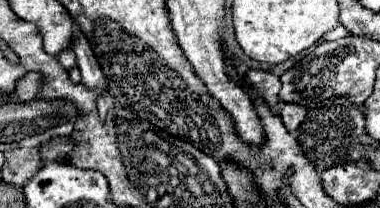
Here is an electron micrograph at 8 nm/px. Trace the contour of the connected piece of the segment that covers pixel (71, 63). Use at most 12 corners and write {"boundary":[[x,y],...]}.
{"boundary":[[71,45],[57,55],[67,71],[77,65]]}

